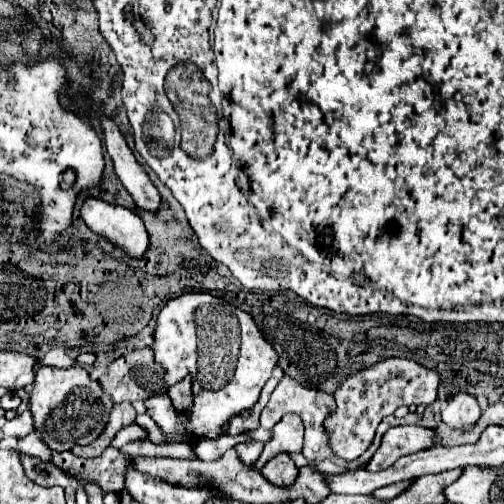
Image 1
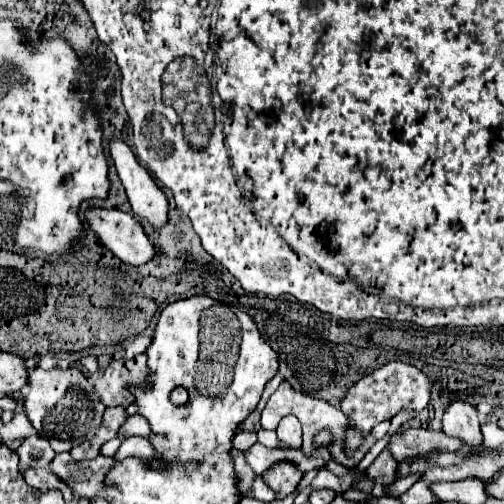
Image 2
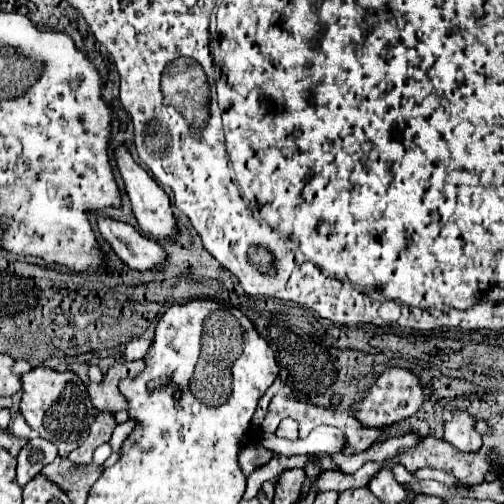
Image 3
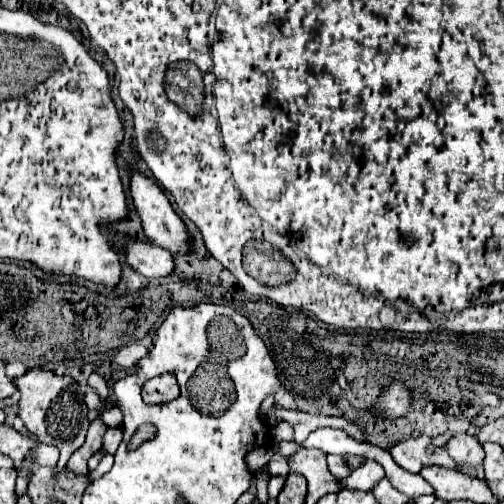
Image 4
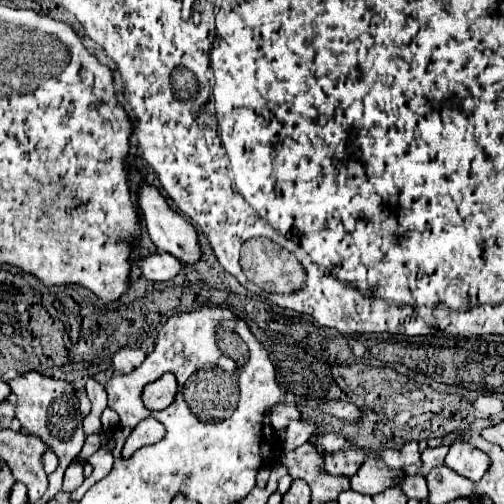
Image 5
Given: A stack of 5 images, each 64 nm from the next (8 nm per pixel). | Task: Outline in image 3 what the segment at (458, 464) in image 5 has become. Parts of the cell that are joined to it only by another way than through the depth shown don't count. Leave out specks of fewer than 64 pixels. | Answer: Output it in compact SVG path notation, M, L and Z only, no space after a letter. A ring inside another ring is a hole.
M456 412L450 422L446 422L446 442L460 452L478 452L482 448L482 436L474 430L474 418L466 412Z

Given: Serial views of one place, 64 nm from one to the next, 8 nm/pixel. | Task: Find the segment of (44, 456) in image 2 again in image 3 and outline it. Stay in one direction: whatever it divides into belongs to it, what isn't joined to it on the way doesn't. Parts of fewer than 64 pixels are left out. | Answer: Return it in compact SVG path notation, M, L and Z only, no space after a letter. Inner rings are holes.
M34 438L18 454L18 484L24 488L32 476L36 476L44 466L58 458L57 447L48 440Z

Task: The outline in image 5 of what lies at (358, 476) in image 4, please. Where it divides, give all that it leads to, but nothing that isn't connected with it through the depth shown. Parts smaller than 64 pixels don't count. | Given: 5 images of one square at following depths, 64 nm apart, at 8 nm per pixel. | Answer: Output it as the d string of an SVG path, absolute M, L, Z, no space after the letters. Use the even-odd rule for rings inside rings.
M366 460L360 466L360 470L350 478L352 490L374 496L374 494L382 492L384 488L394 486L392 480L398 474L400 474L400 468L392 468L392 466L378 462L378 460Z

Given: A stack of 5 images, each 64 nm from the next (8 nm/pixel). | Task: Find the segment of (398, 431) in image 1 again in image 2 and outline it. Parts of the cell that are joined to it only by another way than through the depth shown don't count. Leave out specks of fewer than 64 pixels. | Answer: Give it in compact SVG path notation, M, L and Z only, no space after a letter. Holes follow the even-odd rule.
M384 450L368 468L368 476L374 482L372 486L372 496L374 498L382 498L382 496L390 496L388 486L396 480L396 468L398 464L394 462L394 458L390 456L388 450Z

